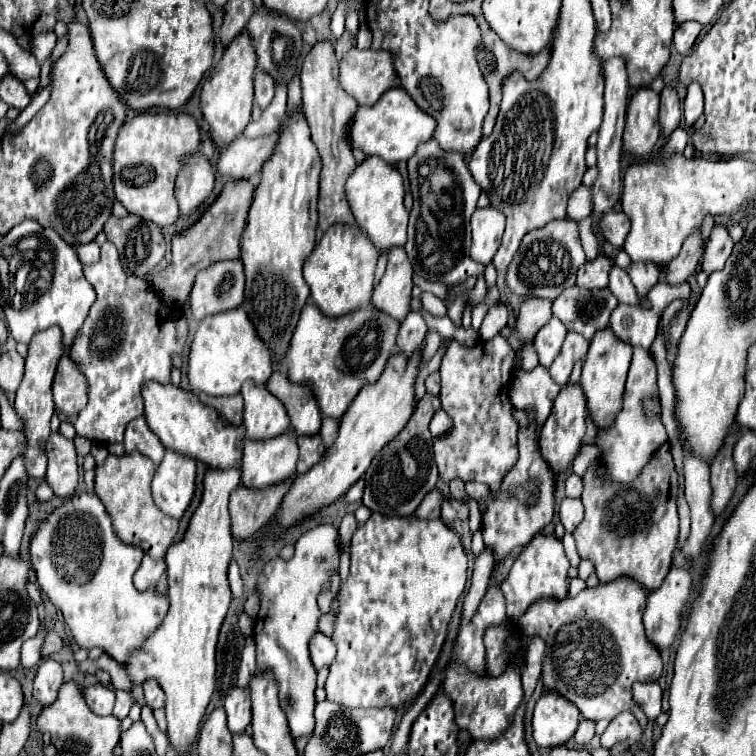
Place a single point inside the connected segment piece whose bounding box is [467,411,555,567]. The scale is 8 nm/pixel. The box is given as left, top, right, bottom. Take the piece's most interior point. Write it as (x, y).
(524, 506)

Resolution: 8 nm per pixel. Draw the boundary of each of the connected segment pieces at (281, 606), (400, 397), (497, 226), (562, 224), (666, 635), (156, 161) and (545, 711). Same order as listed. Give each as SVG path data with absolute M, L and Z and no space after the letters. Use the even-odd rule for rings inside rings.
M317 525L303 533L295 545L295 555L289 561L271 559L259 575L257 589L261 593L261 609L255 621L257 669L271 669L279 683L279 699L287 713L293 739L307 737L315 727L315 667L309 657L309 639L317 631L319 605L317 595L323 583L329 581L329 569L339 565L339 547L335 545L337 529L333 525Z
M403 353L391 355L381 379L359 391L359 395L341 419L339 437L325 451L323 459L315 467L311 467L311 471L297 475L291 489L283 497L283 505L279 505L281 509L269 523L269 533L281 533L287 527L291 527L291 523L297 523L299 515L311 515L311 511L319 511L319 507L331 505L341 495L345 495L345 491L371 465L373 457L407 425L415 409L413 385L419 373L419 359L419 353L415 353L409 361ZM275 523L279 523L279 527L275 527Z
M485 207L485 209L477 209L473 213L471 227L473 227L471 259L487 265L487 263L491 263L491 259L499 247L499 239L503 237L505 219L493 207Z
M553 219L545 227L529 231L507 269L507 285L517 295L535 295L555 299L559 291L575 285L577 269L585 263L585 251L579 239L579 227L573 219Z
M671 567L665 581L663 581L663 585L649 595L647 609L645 609L645 615L643 615L643 623L645 623L647 639L657 649L671 647L675 637L681 633L683 615L687 611L687 605L689 605L691 597L693 597L693 577L691 577L691 573L687 569L681 569L681 567Z
M139 113L119 129L113 155L113 187L117 201L133 215L153 221L159 227L175 223L179 205L175 203L175 175L181 169L181 157L195 153L201 135L195 119L187 113Z
M547 691L535 703L533 737L541 747L565 745L579 725L579 709L555 691Z

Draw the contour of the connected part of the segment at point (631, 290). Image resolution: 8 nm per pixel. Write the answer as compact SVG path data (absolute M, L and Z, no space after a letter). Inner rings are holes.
M615 261L611 267L611 277L609 277L609 289L613 291L613 295L619 299L619 303L627 303L627 305L643 305L647 307L647 301L639 301L637 291L629 279L629 273L625 269L621 269Z

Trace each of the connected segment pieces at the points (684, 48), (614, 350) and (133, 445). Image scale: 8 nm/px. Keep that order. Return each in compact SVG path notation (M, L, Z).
M687 21L687 23L677 25L677 27L675 27L675 37L673 37L675 49L677 49L681 55L685 55L685 53L693 47L695 39L699 37L699 33L701 33L699 23L691 23L691 21Z
M607 327L591 339L591 347L587 353L587 359L583 363L583 373L581 373L581 389L587 399L587 411L593 419L593 423L599 429L611 427L615 421L617 413L621 411L623 405L623 391L625 391L625 379L627 379L627 369L631 363L631 351L633 347L623 343L621 339L615 339L613 331Z
M139 417L127 425L123 445L125 445L127 453L141 451L143 455L153 459L155 463L159 463L163 459L163 453L165 453L163 443L159 443L159 437L149 429L145 417Z

